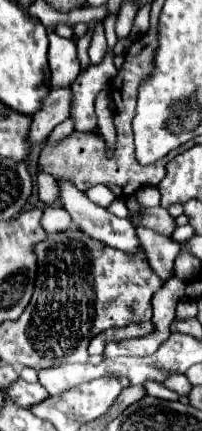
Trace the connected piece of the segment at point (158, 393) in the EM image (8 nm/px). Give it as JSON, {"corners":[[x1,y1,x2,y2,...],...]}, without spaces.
{"corners":[[145,384,145,388,147,388,147,394,149,394,149,396,161,398,161,400,171,400,171,402,179,400,179,394,175,394,173,390,169,390,169,388,163,386,163,384]]}

